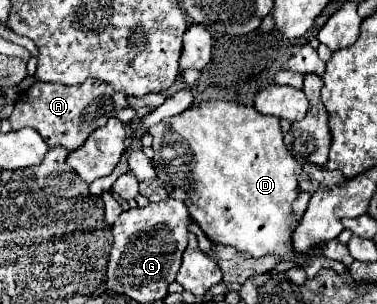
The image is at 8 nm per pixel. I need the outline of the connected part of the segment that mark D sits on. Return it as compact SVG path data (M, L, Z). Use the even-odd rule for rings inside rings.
M213 101L189 107L187 111L153 125L149 133L153 135L153 167L157 171L157 179L167 189L169 197L187 205L191 219L203 229L211 243L235 247L251 257L273 255L279 257L279 261L293 261L295 269L305 265L307 257L299 257L299 253L291 249L291 231L297 225L293 203L301 193L301 165L291 157L283 143L277 117L261 115L253 107L233 101Z

